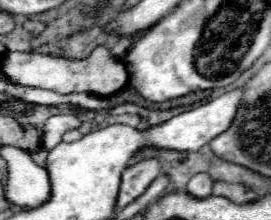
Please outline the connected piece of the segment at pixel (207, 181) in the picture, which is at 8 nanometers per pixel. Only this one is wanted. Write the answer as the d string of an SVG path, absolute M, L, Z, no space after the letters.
M199 172L189 180L185 192L195 198L207 198L211 194L211 188L213 188L213 178L205 172Z

